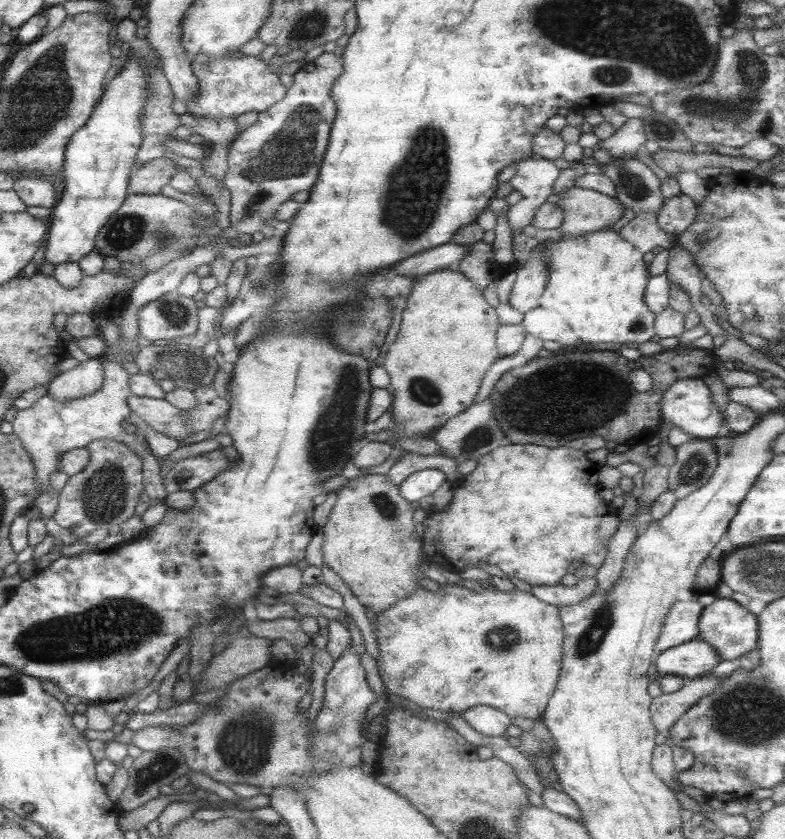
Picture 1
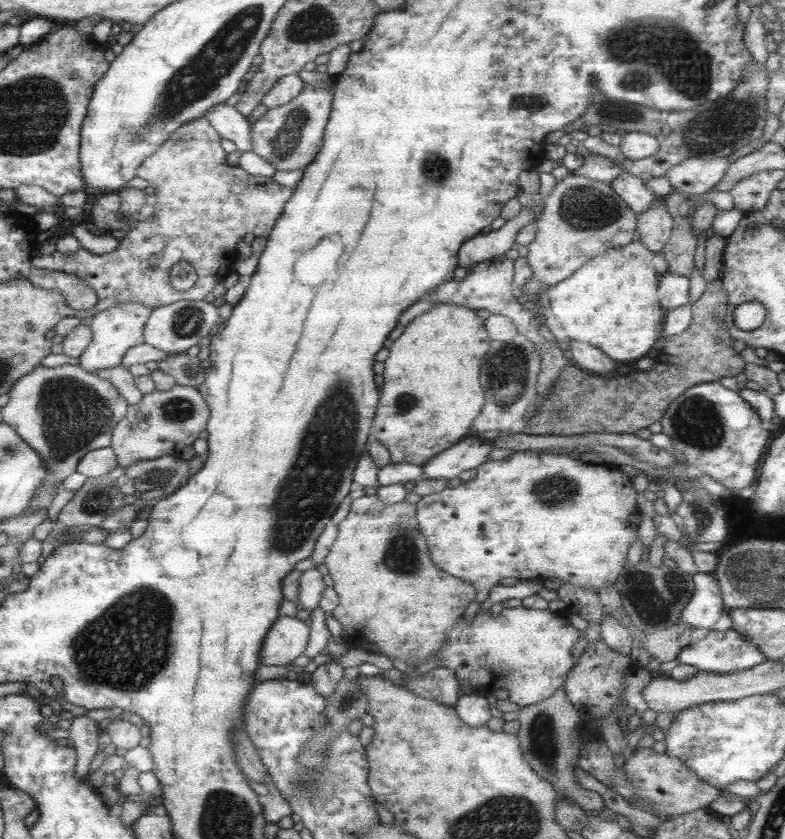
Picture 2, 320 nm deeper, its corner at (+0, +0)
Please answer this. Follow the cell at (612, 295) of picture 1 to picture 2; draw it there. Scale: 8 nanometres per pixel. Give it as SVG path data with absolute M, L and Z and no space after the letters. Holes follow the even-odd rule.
M635 241L623 245L621 248L612 248L582 264L567 278L558 284L550 286L546 292L551 314L563 328L567 338L575 342L587 342L605 352L611 360L617 362L637 361L645 357L651 346L662 336L664 313L656 301L655 289L659 275L651 265L653 253L643 244Z

